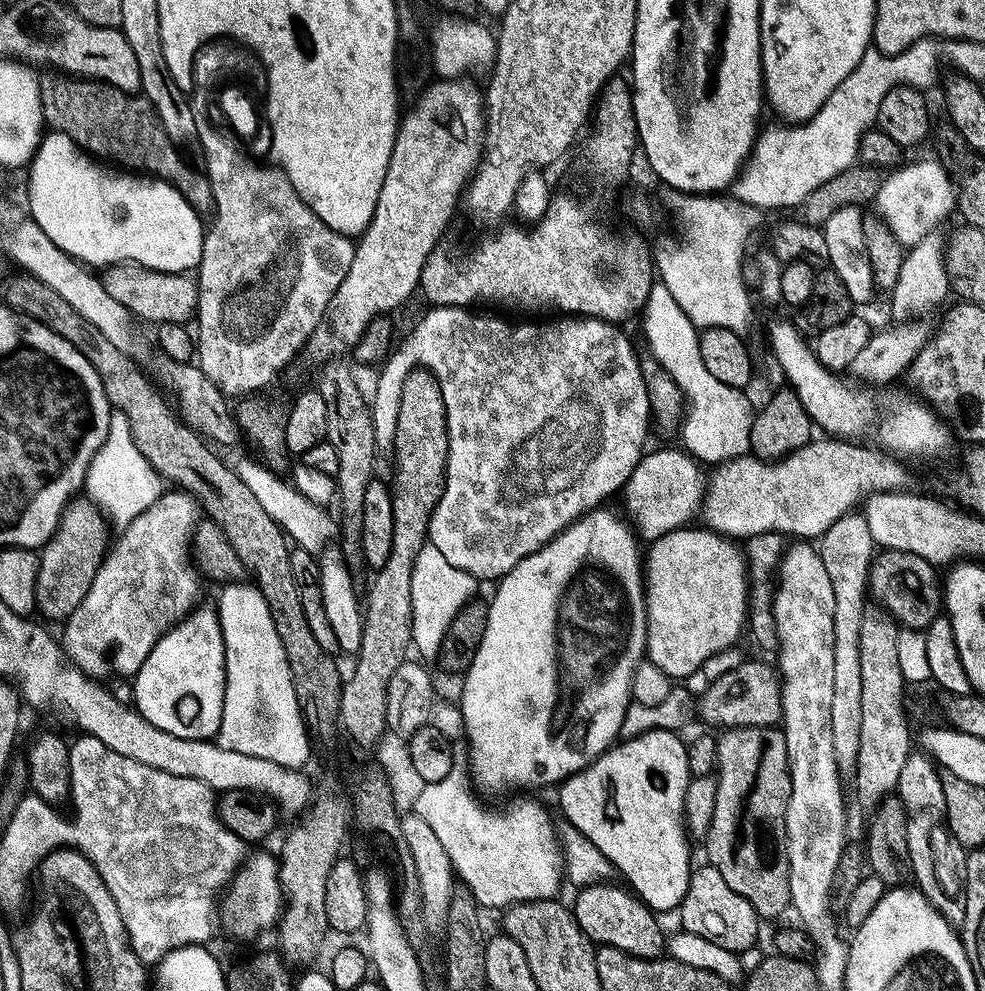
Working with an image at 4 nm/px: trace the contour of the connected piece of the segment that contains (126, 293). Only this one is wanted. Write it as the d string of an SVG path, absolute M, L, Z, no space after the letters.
M127 263L109 264L103 269L102 279L106 294L110 294L114 302L122 302L122 306L126 306L126 310L132 313L137 321L149 320L149 325L152 326L166 322L187 325L196 315L200 290L197 281L191 275L154 274L151 268Z

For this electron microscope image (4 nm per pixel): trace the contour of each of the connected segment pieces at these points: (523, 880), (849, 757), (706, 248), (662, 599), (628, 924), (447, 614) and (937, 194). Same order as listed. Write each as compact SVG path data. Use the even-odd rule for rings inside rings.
M464 742L453 743L454 764L442 782L425 784L416 800L413 813L430 825L451 860L455 875L472 891L481 909L500 908L522 900L550 900L557 895L562 884L562 853L557 829L552 829L548 812L536 800L520 800L505 812L486 812L474 797L471 775L471 756Z
M851 512L843 516L823 533L818 551L828 571L834 593L835 634L835 695L832 703L831 733L834 734L834 754L841 773L850 774L856 769L862 726L862 668L861 630L862 619L868 607L868 576L876 545L869 522L863 513Z
M675 190L665 193L664 204L680 233L676 236L676 244L666 244L655 249L654 268L659 283L664 284L670 294L674 294L678 306L682 306L686 318L690 318L697 329L725 328L741 334L747 333L754 300L752 296L748 297L748 288L744 285L744 243L748 240L748 232L754 231L763 222L765 213L724 194L689 194Z
M685 526L675 528L672 532L668 532L665 536L659 536L656 540L651 541L646 548L646 556L650 561L650 575L646 580L646 595L648 598L648 650L647 659L654 666L658 666L658 670L665 672L667 676L679 678L679 676L692 676L707 660L715 658L719 652L724 652L727 648L732 648L740 640L740 635L745 635L746 625L749 623L750 617L750 585L748 582L748 562L745 553L742 551L735 539L729 538L721 533L712 531L707 526Z
M616 882L589 884L581 887L576 896L576 904L571 905L578 926L592 940L593 945L617 948L631 956L641 956L644 960L657 959L666 948L666 932L660 929L657 913L627 887L619 888Z
M426 543L418 553L414 564L413 585L411 597L413 598L412 644L424 656L439 657L440 648L444 645L444 636L448 632L454 614L462 605L473 599L472 592L478 587L476 577L471 576L466 570L452 566L441 551L433 544Z
M920 160L892 172L880 181L880 189L874 201L875 211L894 238L905 249L913 248L926 234L937 231L958 204L958 188L954 176L936 160Z

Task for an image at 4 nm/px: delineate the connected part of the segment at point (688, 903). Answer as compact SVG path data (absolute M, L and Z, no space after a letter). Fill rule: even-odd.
M711 866L697 867L693 871L684 900L678 909L678 917L682 923L683 931L698 934L726 950L741 954L753 947L756 935L760 932L762 921L757 916L754 906L742 898L742 894L734 894L730 890L726 878L718 874L718 870Z

